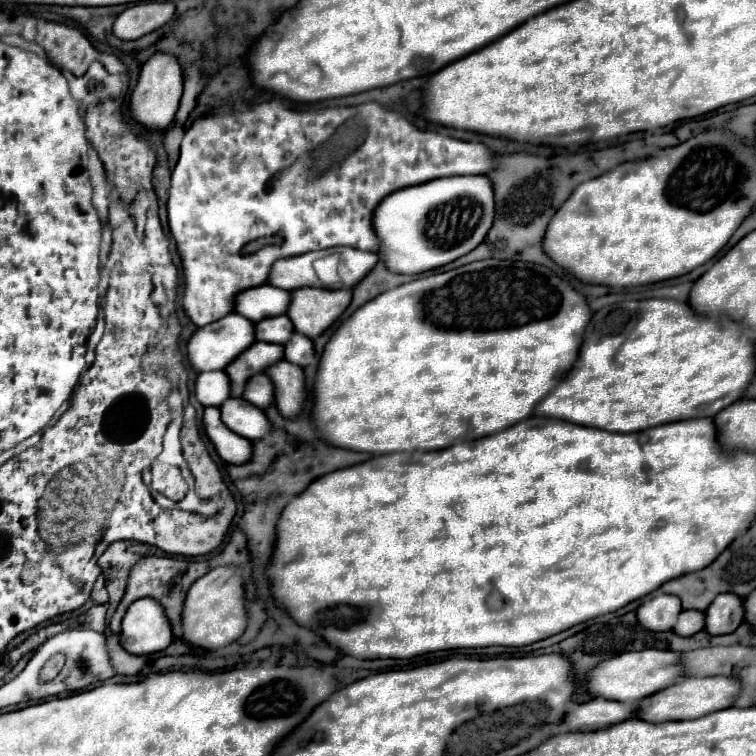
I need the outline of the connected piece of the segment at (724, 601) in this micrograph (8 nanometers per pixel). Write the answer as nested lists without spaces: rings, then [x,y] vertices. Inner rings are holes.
[[[720,593],[706,609],[706,631],[710,635],[726,635],[744,621],[744,599],[732,593]]]

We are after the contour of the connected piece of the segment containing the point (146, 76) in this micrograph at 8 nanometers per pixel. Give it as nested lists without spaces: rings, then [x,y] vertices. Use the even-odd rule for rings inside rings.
[[[154,53],[154,59],[148,59],[142,65],[138,85],[132,91],[132,97],[130,97],[132,117],[138,123],[146,125],[148,129],[166,131],[168,125],[174,121],[174,113],[178,109],[182,91],[184,91],[184,79],[182,79],[182,69],[176,57],[170,53]]]

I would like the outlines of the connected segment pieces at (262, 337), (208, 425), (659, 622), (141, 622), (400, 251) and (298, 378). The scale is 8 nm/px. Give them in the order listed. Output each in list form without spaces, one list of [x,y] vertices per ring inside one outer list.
[[[286,315],[270,317],[270,319],[256,323],[256,339],[258,341],[284,345],[292,333],[294,333],[294,325]]]
[[[206,407],[204,411],[204,429],[208,439],[214,443],[218,455],[230,465],[244,465],[252,459],[252,443],[236,433],[232,433],[220,421],[218,407]]]
[[[658,595],[638,607],[638,621],[650,631],[670,631],[680,613],[682,605],[676,595]]]
[[[152,597],[134,601],[122,619],[122,647],[132,655],[150,655],[164,651],[174,635],[164,617],[164,609]]]
[[[466,175],[466,177],[442,177],[422,185],[400,189],[398,193],[390,193],[380,207],[374,211],[374,229],[380,239],[380,257],[390,271],[418,275],[442,265],[456,261],[458,257],[470,253],[480,245],[480,241],[488,235],[488,229],[494,221],[494,197],[492,197],[492,181],[486,175]]]
[[[282,359],[280,363],[268,367],[266,373],[274,383],[274,397],[278,411],[288,419],[298,417],[306,401],[304,371],[298,365],[292,365]]]

